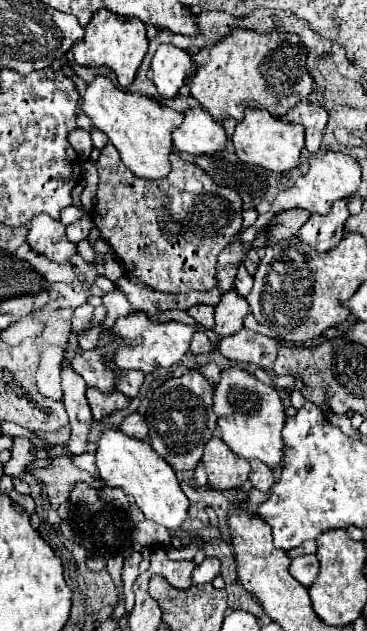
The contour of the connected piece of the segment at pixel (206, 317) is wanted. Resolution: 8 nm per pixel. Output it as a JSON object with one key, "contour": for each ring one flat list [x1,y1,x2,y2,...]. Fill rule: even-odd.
{"contour":[[195,304,189,308,189,314,205,328,213,330,213,306,207,306,207,304]]}

